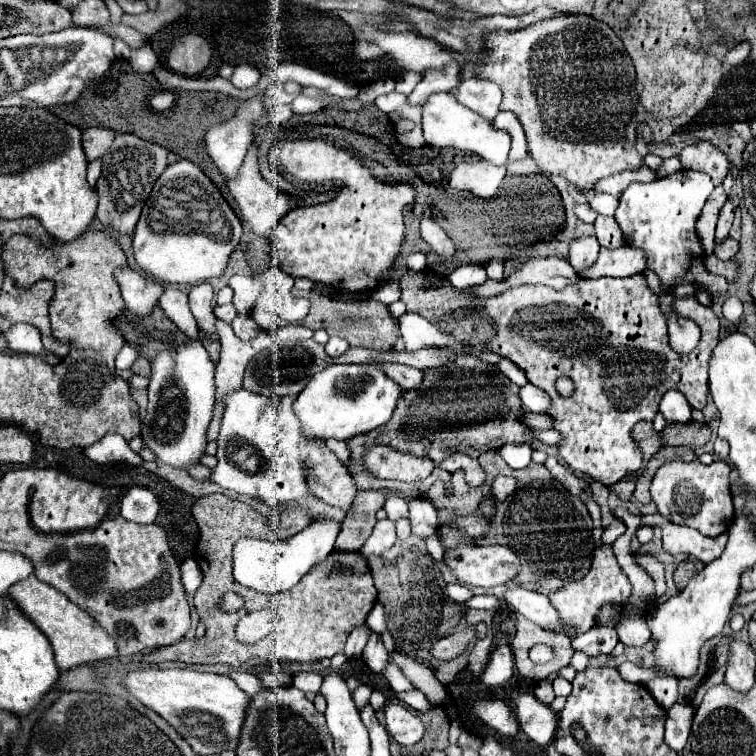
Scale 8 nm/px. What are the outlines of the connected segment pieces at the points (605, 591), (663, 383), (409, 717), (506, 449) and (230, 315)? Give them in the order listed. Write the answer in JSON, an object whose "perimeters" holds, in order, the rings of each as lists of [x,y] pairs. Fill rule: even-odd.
{"perimeters":[[[[603,544],[593,552],[593,562],[591,562],[589,572],[581,580],[569,580],[559,590],[551,592],[549,600],[551,600],[553,608],[559,612],[559,622],[561,622],[561,626],[555,630],[555,634],[573,638],[573,636],[579,636],[579,634],[591,630],[597,624],[597,610],[601,606],[617,606],[623,610],[631,600],[631,582],[629,582],[627,574],[621,570],[621,566],[617,564],[613,548]]],[[[643,274],[579,280],[579,284],[561,290],[549,286],[517,286],[499,296],[475,300],[471,308],[481,310],[493,330],[493,334],[483,340],[483,346],[513,360],[527,374],[531,384],[549,394],[551,406],[545,414],[553,418],[553,428],[563,438],[559,442],[559,454],[565,464],[575,472],[591,476],[595,482],[611,486],[629,472],[637,472],[641,468],[643,460],[639,456],[639,448],[635,448],[635,440],[631,440],[631,428],[641,420],[653,422],[665,390],[674,388],[683,392],[695,409],[703,409],[707,404],[709,356],[719,342],[719,318],[711,308],[699,306],[695,296],[675,298],[675,314],[693,320],[701,328],[697,348],[689,354],[677,354],[669,346],[667,318],[659,306],[659,298],[649,290]],[[559,374],[569,374],[573,378],[577,390],[571,398],[561,398],[557,394],[555,378]]],[[[401,704],[385,706],[385,720],[387,732],[399,745],[414,745],[425,734],[425,724],[421,718]]],[[[503,444],[501,448],[497,448],[497,452],[511,468],[525,468],[531,462],[529,444]]],[[[233,304],[217,306],[217,308],[215,308],[215,316],[217,316],[219,320],[223,320],[223,322],[231,324],[231,322],[233,322],[233,318],[237,316],[237,310],[235,310],[235,306],[233,306]]]]}

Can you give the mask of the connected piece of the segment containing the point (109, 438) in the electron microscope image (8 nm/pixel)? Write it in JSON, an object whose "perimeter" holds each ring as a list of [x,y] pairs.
{"perimeter":[[[105,434],[99,442],[93,442],[88,447],[83,448],[84,454],[97,464],[129,464],[129,466],[139,466],[143,458],[135,454],[127,440],[119,434]]]}

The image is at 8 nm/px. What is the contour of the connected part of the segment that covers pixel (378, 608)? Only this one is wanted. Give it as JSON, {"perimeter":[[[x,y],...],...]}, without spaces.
{"perimeter":[[[376,603],[366,619],[367,625],[376,633],[381,636],[381,639],[387,648],[387,651],[393,650],[394,644],[391,634],[387,630],[385,613],[381,604]]]}

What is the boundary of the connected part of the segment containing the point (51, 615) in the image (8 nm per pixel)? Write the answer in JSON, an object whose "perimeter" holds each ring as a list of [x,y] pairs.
{"perimeter":[[[33,574],[25,578],[23,582],[13,584],[7,594],[49,638],[59,668],[71,668],[71,666],[79,666],[85,662],[95,662],[95,660],[117,656],[115,640],[91,616],[87,616],[87,612],[83,612],[79,606],[67,600],[67,596],[63,596],[59,590],[51,588],[45,582],[35,580]]]}

